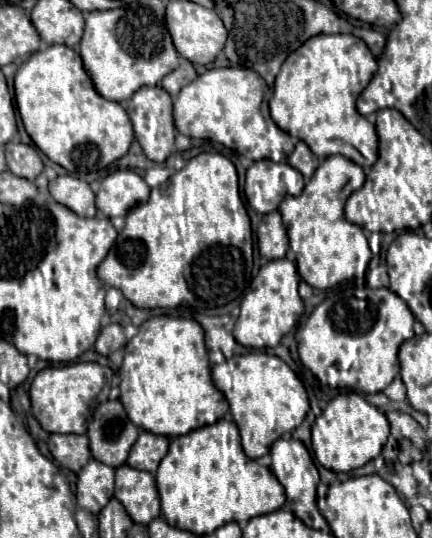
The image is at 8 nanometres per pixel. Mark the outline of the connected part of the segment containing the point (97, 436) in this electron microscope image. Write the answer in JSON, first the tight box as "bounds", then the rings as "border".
{"bounds":[86,400,140,468],"border":[[[118,400],[100,406],[96,418],[102,418],[100,426],[96,428],[94,424],[90,424],[86,434],[90,440],[92,458],[118,468],[126,462],[128,452],[136,442],[140,430],[132,424]]]}

